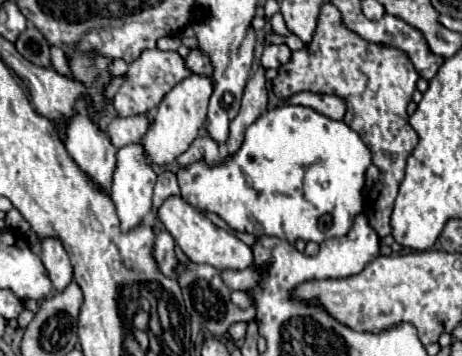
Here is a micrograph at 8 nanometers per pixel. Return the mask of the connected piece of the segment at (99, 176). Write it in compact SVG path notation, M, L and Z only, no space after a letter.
M74 115L64 129L66 151L74 163L96 183L102 191L110 189L114 167L116 167L116 147L110 143L108 135L100 131L90 117Z

